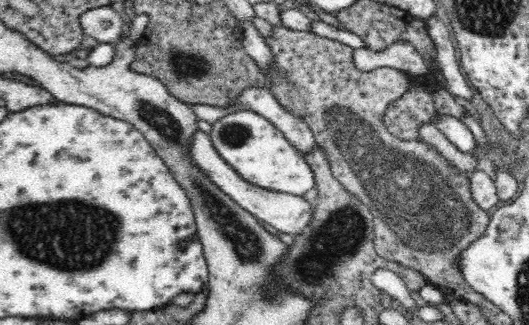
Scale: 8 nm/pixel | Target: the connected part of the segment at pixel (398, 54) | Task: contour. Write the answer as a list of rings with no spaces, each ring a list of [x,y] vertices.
[[[400,39],[381,51],[365,53],[362,49],[353,49],[353,65],[360,72],[370,72],[375,68],[393,68],[409,77],[421,77],[431,74],[428,62],[407,41]]]

